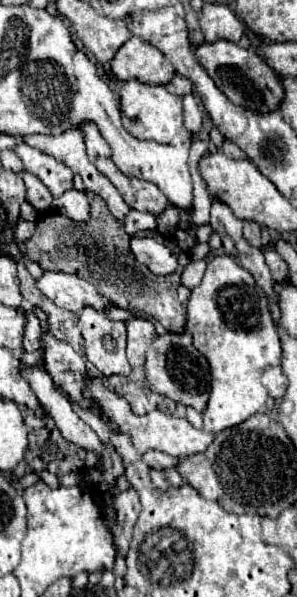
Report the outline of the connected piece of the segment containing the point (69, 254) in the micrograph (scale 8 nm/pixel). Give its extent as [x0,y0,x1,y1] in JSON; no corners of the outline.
[26,194,188,332]

